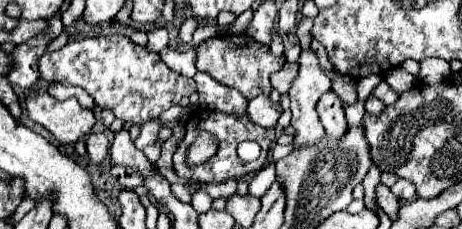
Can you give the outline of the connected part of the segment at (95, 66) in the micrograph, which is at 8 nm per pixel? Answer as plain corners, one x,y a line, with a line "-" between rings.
117,33
107,37
69,41
59,51
45,53
39,59
39,73
47,83
59,81
87,89
97,107
111,109
115,117
129,121
131,125
143,125
145,121
159,117
163,111
177,105
183,97
189,97
197,91
197,83
169,69
161,61
159,53
151,53
147,47
135,45
129,37

